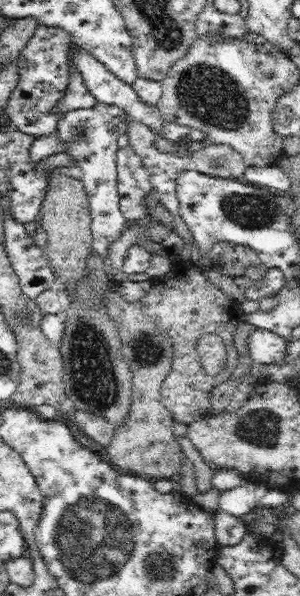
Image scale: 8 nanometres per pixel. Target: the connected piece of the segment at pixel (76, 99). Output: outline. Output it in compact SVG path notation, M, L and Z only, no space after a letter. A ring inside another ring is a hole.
M68 56L68 86L64 96L59 99L52 111L62 115L77 108L93 107L97 102L85 85L81 72L75 69L75 64L71 64L71 56Z

